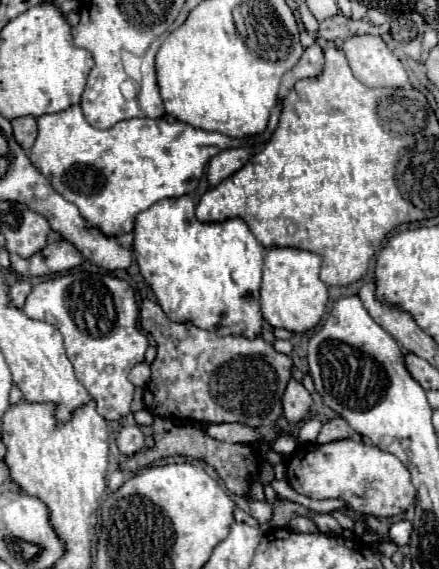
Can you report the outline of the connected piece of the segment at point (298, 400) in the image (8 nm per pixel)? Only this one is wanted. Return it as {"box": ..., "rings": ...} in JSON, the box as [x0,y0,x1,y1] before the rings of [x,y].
{"box":[282,380,312,422],"rings":[[[290,380],[286,394],[282,398],[282,408],[284,408],[284,416],[288,422],[300,422],[308,416],[312,406],[312,396],[310,392],[296,380]]]}

